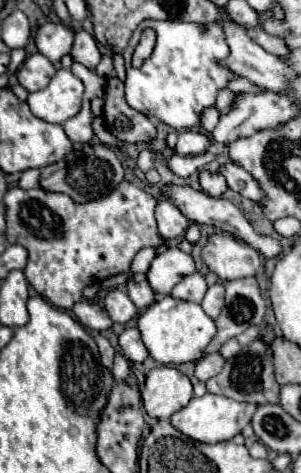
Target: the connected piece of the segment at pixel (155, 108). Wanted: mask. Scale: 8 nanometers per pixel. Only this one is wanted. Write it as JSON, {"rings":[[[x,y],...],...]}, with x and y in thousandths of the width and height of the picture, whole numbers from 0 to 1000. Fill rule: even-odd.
{"rings":[[[482,44],[455,57],[429,95],[409,108],[422,142],[415,209],[442,230],[468,235],[488,247],[515,247],[588,277],[635,273],[661,264],[668,230],[714,222],[721,192],[741,188],[761,167],[781,163],[761,146],[728,142],[714,133],[728,125],[748,125],[754,112],[761,99],[728,53],[668,61],[661,53],[615,44]],[[488,57],[522,66],[522,108],[508,108],[502,125],[488,125],[468,146],[442,146],[435,116],[468,66]]]}

